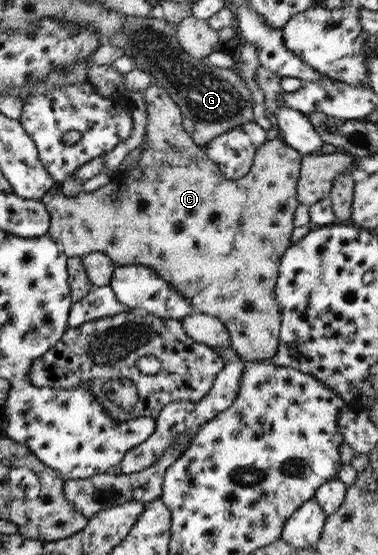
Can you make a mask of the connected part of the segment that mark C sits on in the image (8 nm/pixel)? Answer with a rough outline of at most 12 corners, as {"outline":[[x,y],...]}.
{"outline":[[161,86],[134,169],[40,201],[68,257],[160,274],[277,354],[302,154],[237,180]]}

